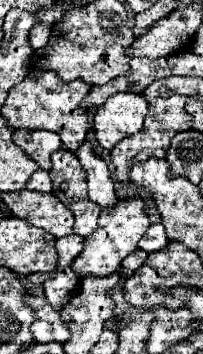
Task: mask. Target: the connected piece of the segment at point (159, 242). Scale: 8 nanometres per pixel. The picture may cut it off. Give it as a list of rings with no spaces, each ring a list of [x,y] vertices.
[[[152,224],[148,228],[148,232],[144,234],[144,238],[140,240],[138,248],[146,250],[146,252],[156,252],[160,248],[164,248],[164,244],[170,244],[166,232],[164,232],[164,226],[162,224]]]

